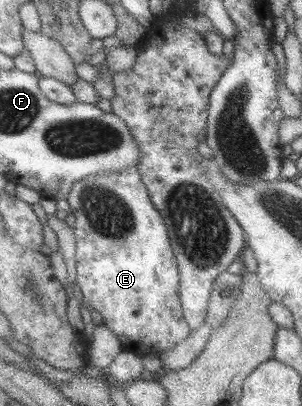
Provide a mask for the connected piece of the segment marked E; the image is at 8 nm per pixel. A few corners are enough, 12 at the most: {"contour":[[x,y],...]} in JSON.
{"contour":[[137,168],[75,180],[77,286],[136,354],[188,338]]}

